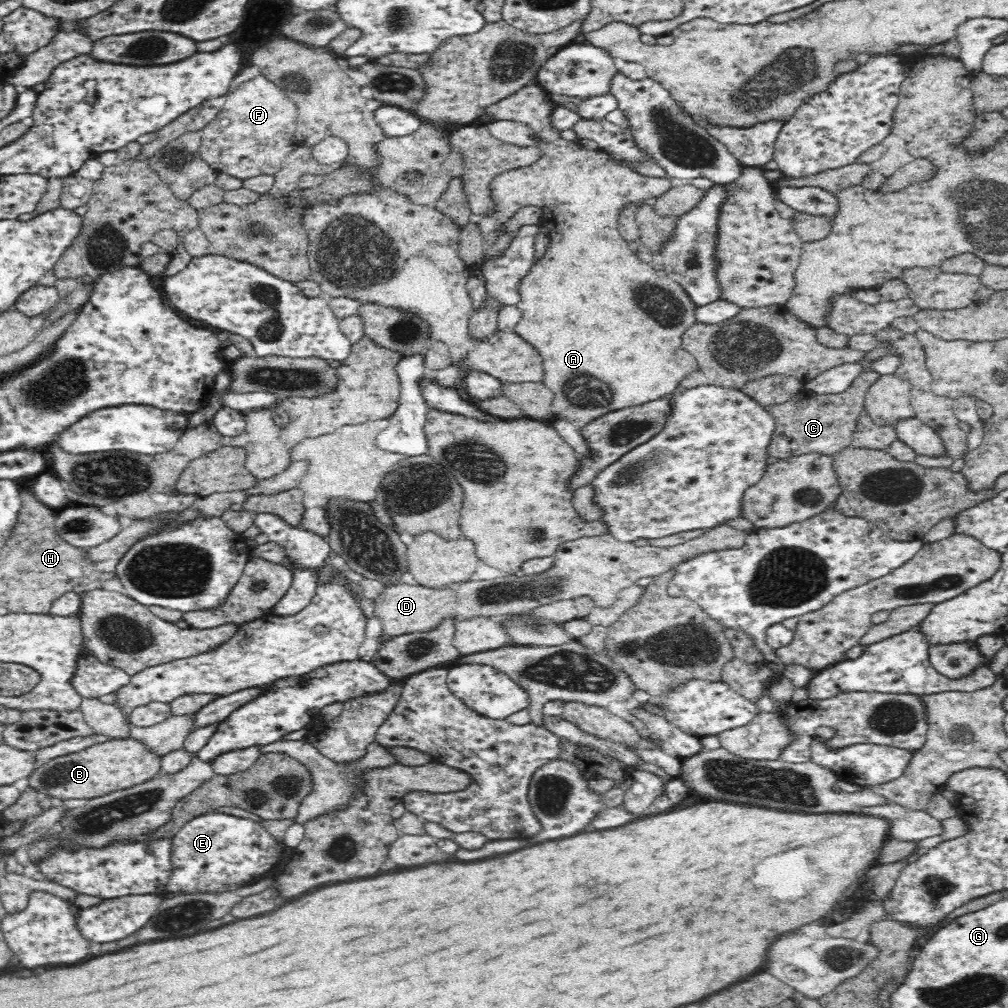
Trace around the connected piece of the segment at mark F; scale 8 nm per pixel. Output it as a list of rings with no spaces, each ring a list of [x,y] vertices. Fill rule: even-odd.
[[[256,76],[237,85],[228,92],[223,109],[202,130],[198,155],[218,173],[229,174],[241,181],[263,174],[275,175],[283,166],[288,155],[304,145],[304,135],[297,129],[298,114],[295,102],[268,78]]]

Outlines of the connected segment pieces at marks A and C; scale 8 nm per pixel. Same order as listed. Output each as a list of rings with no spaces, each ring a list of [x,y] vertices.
[[[537,82],[484,108],[480,122],[515,120],[535,130],[541,154],[534,164],[506,171],[494,178],[491,195],[496,200],[498,212],[494,216],[474,216],[474,220],[486,246],[496,242],[501,226],[522,207],[540,207],[551,222],[552,242],[547,247],[546,256],[533,265],[520,283],[520,302],[516,307],[521,310],[522,319],[514,330],[526,344],[532,344],[542,354],[546,374],[542,381],[555,394],[553,402],[558,417],[588,424],[615,410],[668,398],[680,389],[684,378],[698,372],[699,363],[695,356],[682,349],[682,334],[697,321],[698,306],[680,283],[672,281],[664,271],[657,272],[651,264],[634,254],[629,242],[618,231],[620,212],[632,204],[651,203],[673,187],[671,181],[644,176],[604,151],[586,150],[577,141],[564,139],[562,130],[555,128],[551,121],[556,108],[559,107],[551,100],[548,91]]]
[[[862,370],[854,382],[837,395],[817,395],[806,388],[786,402],[767,406],[776,419],[777,427],[772,435],[769,454],[771,461],[787,459],[801,454],[820,453],[834,456],[853,441],[859,414],[864,410],[867,390],[882,376],[875,370]]]

